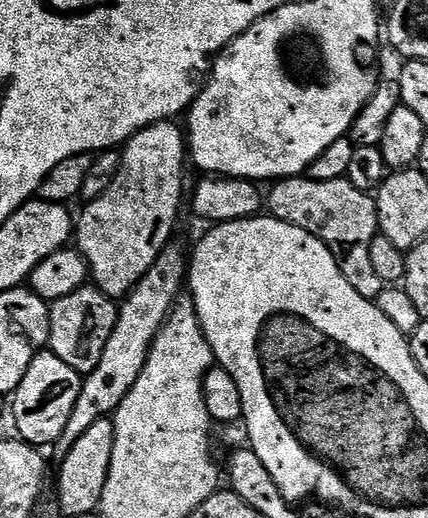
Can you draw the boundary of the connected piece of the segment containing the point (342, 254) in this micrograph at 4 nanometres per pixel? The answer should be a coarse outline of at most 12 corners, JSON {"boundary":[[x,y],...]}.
{"boundary":[[344,178],[271,183],[265,211],[320,238],[360,298],[372,258],[377,199]]}

